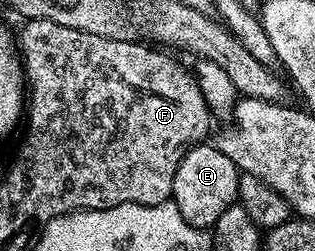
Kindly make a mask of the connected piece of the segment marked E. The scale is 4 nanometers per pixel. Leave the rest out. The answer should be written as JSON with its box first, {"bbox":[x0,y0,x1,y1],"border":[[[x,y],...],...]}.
{"bbox":[171,143,242,229],"border":[[[215,143],[195,144],[182,158],[178,170],[174,174],[171,203],[178,206],[182,218],[195,228],[211,229],[222,218],[222,210],[226,210],[238,200],[238,182],[242,173]]]}

